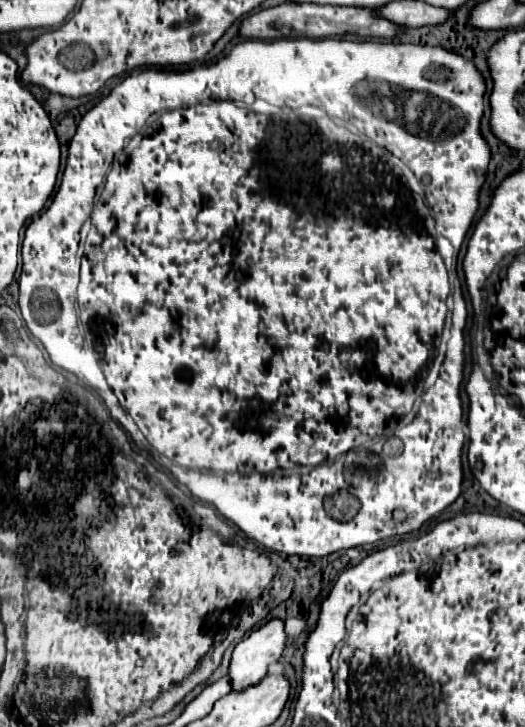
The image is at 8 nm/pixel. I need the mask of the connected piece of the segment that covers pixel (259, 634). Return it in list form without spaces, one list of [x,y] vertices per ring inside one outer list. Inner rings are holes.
[[[279,618],[269,620],[265,626],[253,630],[249,634],[247,640],[241,640],[231,656],[231,666],[229,666],[229,678],[231,678],[231,688],[233,692],[245,690],[249,686],[255,686],[257,682],[261,682],[267,676],[267,670],[271,664],[275,664],[285,648],[285,626]]]

